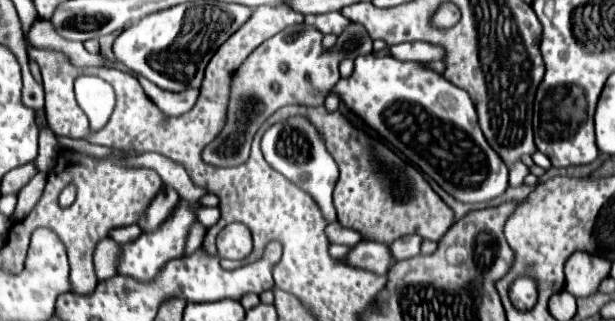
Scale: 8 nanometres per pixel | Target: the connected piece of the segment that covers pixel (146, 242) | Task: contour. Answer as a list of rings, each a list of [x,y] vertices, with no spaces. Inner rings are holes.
[[[180,200],[180,202],[178,202],[178,206],[174,208],[174,214],[170,216],[170,220],[168,220],[166,224],[162,224],[162,226],[160,226],[156,232],[150,232],[150,234],[142,234],[138,240],[134,240],[134,242],[126,244],[126,246],[122,248],[122,256],[120,256],[118,274],[126,274],[126,276],[132,276],[132,278],[136,278],[136,280],[152,280],[152,278],[154,278],[154,276],[160,272],[160,268],[166,264],[166,260],[170,260],[170,258],[180,258],[180,256],[182,256],[182,252],[184,252],[186,232],[188,232],[188,228],[190,228],[190,224],[196,220],[192,206],[194,206],[194,204]]]

